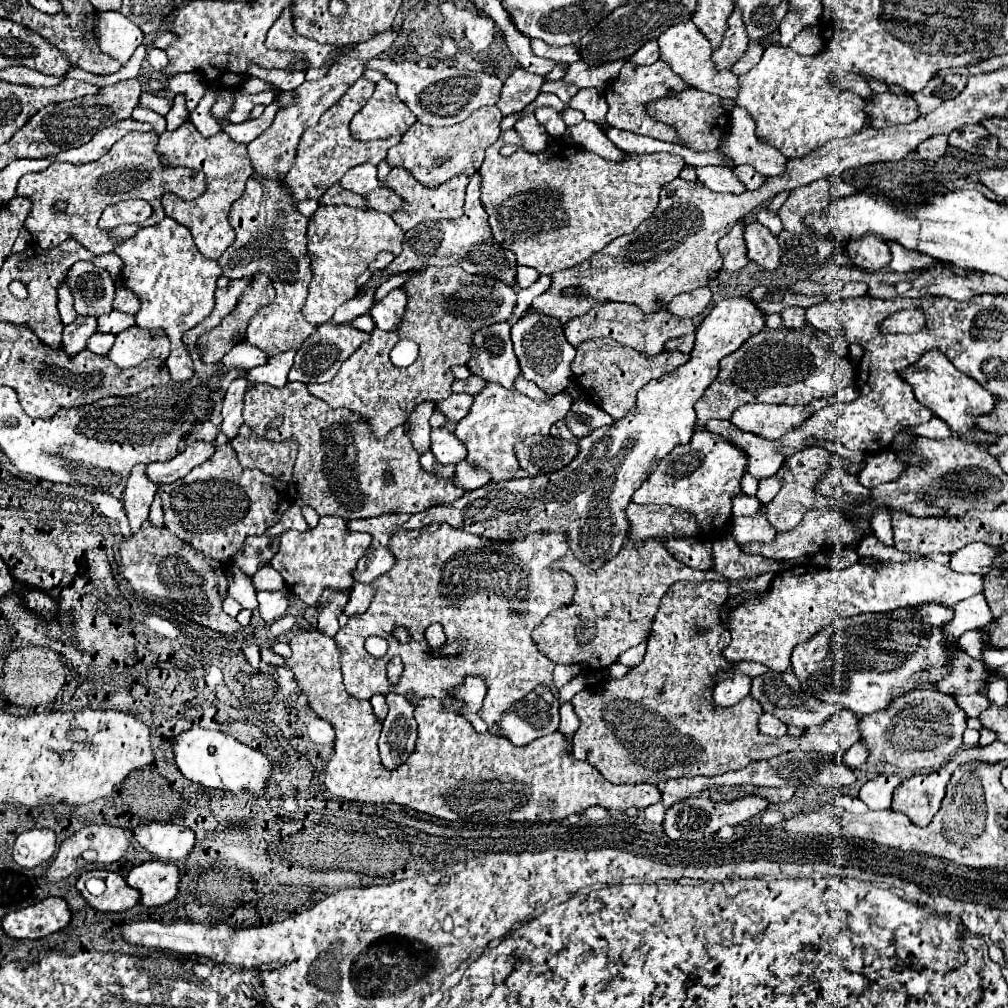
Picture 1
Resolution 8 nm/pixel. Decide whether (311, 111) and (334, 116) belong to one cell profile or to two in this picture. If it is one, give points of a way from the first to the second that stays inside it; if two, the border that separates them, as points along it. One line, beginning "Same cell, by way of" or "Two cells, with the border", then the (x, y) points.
Two cells, with the border (297, 148), (305, 131), (309, 127), (318, 125), (321, 115), (329, 107), (336, 105), (341, 100), (341, 97), (356, 83)

